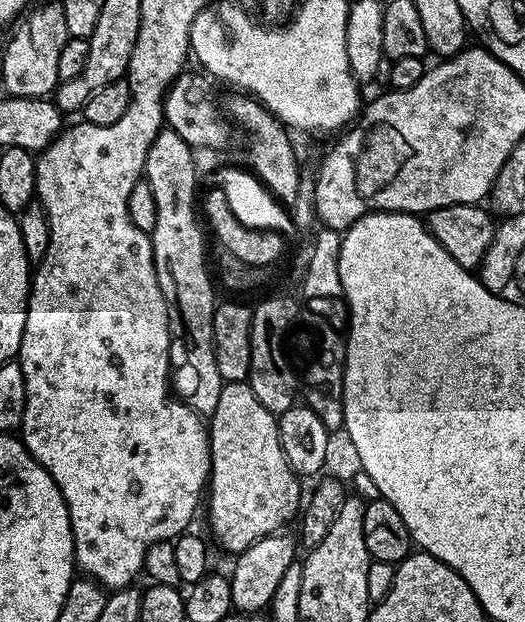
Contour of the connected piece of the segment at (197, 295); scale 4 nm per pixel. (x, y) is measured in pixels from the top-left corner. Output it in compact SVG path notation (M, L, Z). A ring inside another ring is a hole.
M165 126L156 135L146 154L143 179L148 181L150 190L154 190L154 206L158 206L158 222L154 222L154 230L150 235L158 286L168 307L168 331L172 333L168 347L170 388L201 418L210 418L214 414L214 406L218 406L218 394L222 394L225 380L218 372L218 362L215 361L212 323L218 297L216 298L216 292L212 289L208 268L204 265L204 236L200 233L201 221L198 219L198 192L196 196L196 160L192 156L195 156L192 147L182 138L178 138L175 130Z

